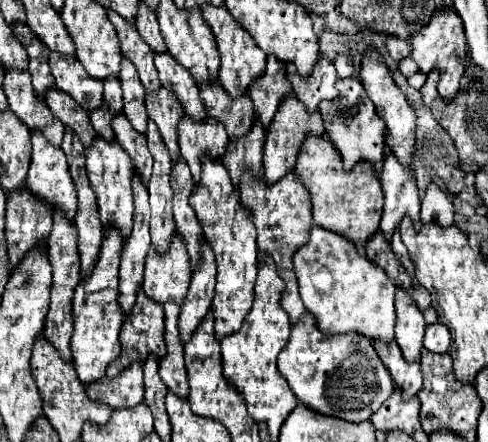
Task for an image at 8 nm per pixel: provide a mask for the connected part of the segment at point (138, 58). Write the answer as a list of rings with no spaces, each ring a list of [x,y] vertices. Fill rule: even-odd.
[[[109,13],[109,19],[115,25],[115,31],[117,31],[117,37],[121,43],[121,51],[137,67],[141,83],[145,85],[145,89],[149,93],[157,91],[161,87],[161,81],[159,81],[157,69],[153,65],[151,47],[139,37],[139,31],[131,21],[123,21],[123,17],[119,17],[117,13]]]

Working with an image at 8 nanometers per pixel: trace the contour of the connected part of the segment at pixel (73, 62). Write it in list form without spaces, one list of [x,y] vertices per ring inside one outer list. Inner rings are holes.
[[[49,53],[49,67],[59,89],[69,93],[81,107],[95,109],[103,101],[103,81],[87,77],[83,65],[75,57],[63,57],[61,53]]]

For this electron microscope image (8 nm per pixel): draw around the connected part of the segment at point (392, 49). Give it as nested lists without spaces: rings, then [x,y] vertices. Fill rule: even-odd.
[[[387,35],[387,49],[389,49],[389,55],[399,63],[403,57],[409,55],[411,47],[409,47],[409,41],[407,39],[401,39],[397,35]]]

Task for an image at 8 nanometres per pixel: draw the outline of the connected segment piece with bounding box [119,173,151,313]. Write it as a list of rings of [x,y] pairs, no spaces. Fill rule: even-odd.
[[[133,175],[133,195],[135,195],[135,215],[133,215],[133,229],[123,245],[121,255],[121,269],[119,269],[119,305],[125,313],[131,311],[135,305],[135,295],[143,283],[143,265],[145,255],[149,251],[149,197],[147,187],[139,181],[139,175]]]

